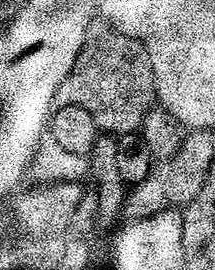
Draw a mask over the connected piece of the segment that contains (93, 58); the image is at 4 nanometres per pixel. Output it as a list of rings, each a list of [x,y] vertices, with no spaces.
[[[98,18],[91,23],[84,50],[80,50],[80,58],[76,58],[72,74],[64,78],[54,103],[58,108],[81,106],[92,114],[99,133],[121,138],[133,136],[141,129],[144,118],[155,107],[157,99],[158,87],[148,50],[144,50],[136,38],[120,34],[120,30]]]

